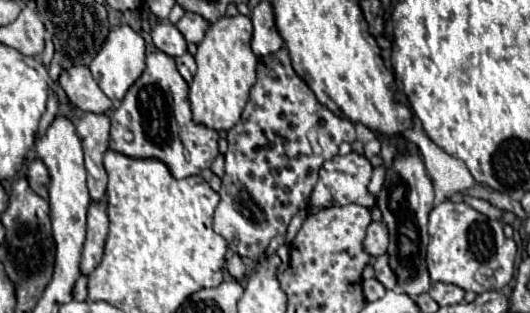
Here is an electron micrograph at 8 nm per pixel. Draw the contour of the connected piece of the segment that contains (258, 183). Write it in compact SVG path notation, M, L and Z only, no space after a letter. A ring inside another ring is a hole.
M286 48L268 54L258 60L258 80L250 90L250 100L242 112L240 122L228 130L228 152L226 152L226 174L220 188L220 204L214 214L214 232L224 236L224 240L242 256L254 260L266 250L270 240L278 234L286 234L292 216L308 206L308 196L318 180L318 170L330 156L338 154L342 142L352 144L356 140L354 124L346 118L334 116L324 108L314 92L304 84L304 80L294 72ZM312 134L316 134L316 148L312 144ZM246 194L246 202L240 200Z

